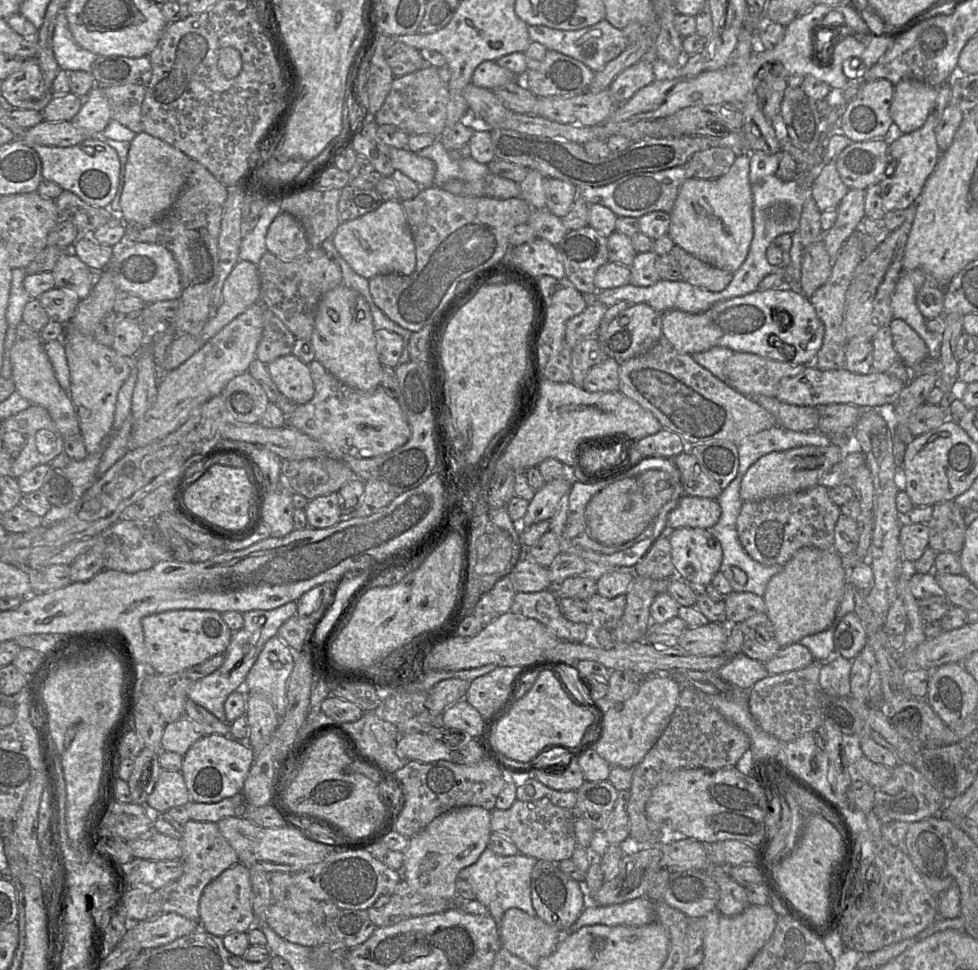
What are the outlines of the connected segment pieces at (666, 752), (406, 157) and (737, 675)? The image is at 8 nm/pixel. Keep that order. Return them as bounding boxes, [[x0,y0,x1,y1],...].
[[627,684,748,843],[390,148,436,188],[715,653,770,692]]

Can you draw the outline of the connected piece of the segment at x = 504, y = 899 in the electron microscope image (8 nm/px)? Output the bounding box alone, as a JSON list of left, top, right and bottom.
[458,847,537,930]

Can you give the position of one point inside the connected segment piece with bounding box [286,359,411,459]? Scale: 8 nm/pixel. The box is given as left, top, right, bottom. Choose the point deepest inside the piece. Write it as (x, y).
(349, 423)

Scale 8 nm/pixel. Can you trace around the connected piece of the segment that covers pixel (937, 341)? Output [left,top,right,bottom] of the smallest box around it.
[891,270,941,360]

